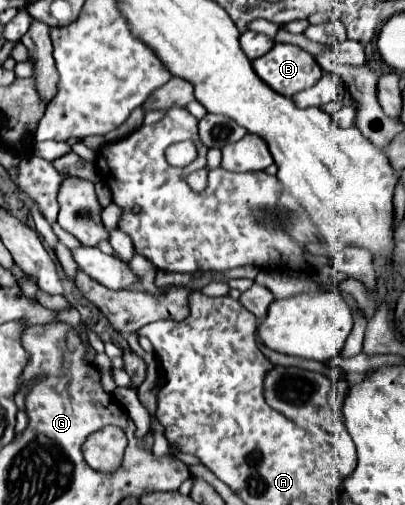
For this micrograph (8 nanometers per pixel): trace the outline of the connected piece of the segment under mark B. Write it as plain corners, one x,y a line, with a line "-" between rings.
275,43
275,47
253,61
255,73
277,93
293,97
295,93
315,85
323,69
299,45

